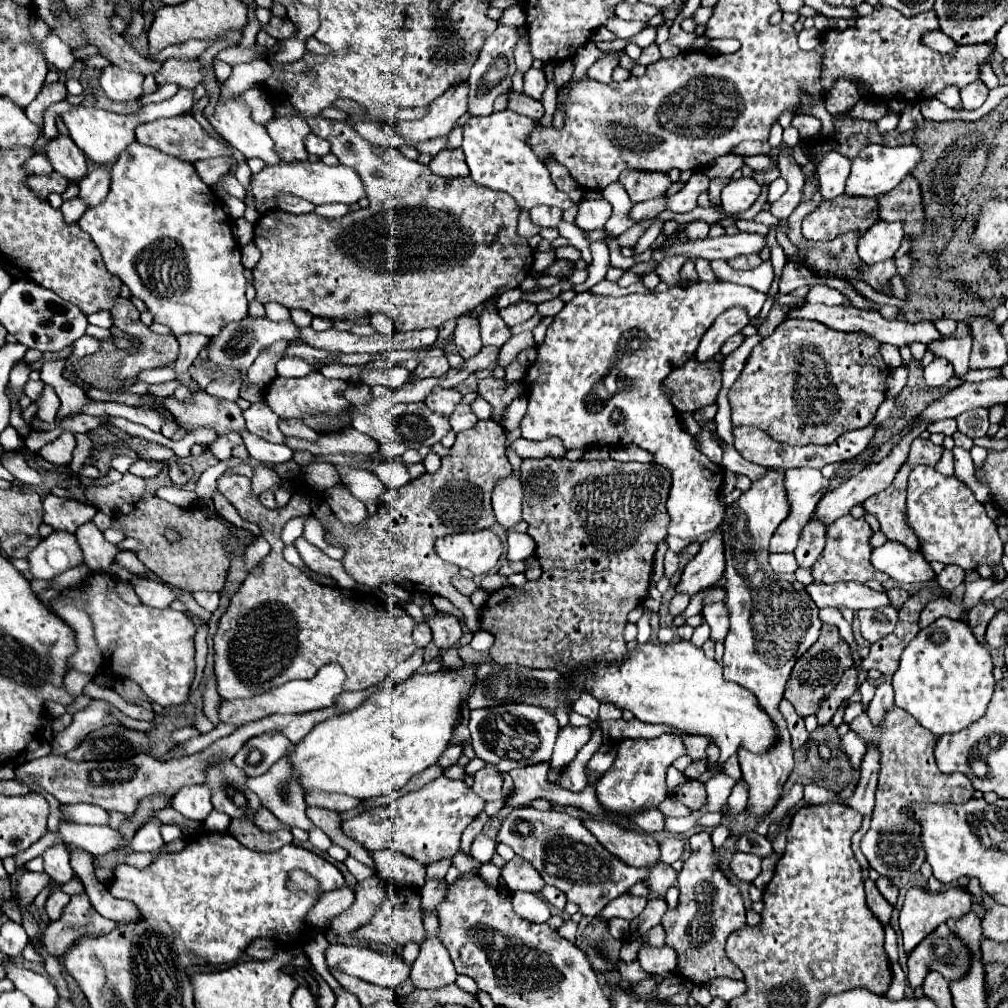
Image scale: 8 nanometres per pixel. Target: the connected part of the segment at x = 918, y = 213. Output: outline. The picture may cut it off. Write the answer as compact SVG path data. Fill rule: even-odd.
M908 176L900 186L890 190L888 194L882 194L878 198L880 202L880 220L886 222L902 222L908 236L918 236L924 232L924 210L920 200L920 186L918 180Z

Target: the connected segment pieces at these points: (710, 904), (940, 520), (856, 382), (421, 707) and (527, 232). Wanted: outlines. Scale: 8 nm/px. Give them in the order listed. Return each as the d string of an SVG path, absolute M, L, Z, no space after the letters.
M708 830L694 834L688 844L692 854L690 860L684 860L678 874L678 906L674 910L668 910L660 922L666 930L666 946L674 948L678 954L678 974L698 986L718 976L744 980L744 974L740 974L740 970L732 966L724 952L728 934L732 934L732 930L738 930L740 926L746 926L746 910L740 890L732 886L720 870L720 860L716 860L714 856L716 848L712 846Z
M916 466L908 478L906 522L912 528L912 532L918 536L920 552L928 562L938 560L942 564L956 564L962 570L976 570L978 566L990 566L994 574L1000 574L1004 544L996 532L994 522L986 516L984 506L974 498L974 494L958 478L954 478L954 476L946 478L930 466Z
M784 320L778 328L752 348L750 360L728 392L734 426L760 426L784 444L832 444L848 430L864 428L872 422L884 400L886 376L890 368L882 360L876 338L860 332L836 332L814 320Z
M474 668L410 676L390 690L378 692L356 710L316 724L298 744L290 746L292 766L300 774L304 794L312 790L346 794L358 800L398 792L414 774L436 764L448 748L460 706L474 686Z
M520 212L520 220L518 220L518 232L522 234L522 238L532 238L532 236L536 236L538 232L540 232L540 228L536 226L536 224L532 224L532 220L528 218L528 212Z

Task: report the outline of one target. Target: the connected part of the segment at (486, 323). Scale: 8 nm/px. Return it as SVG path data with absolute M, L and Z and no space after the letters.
M488 300L486 310L480 316L480 336L482 336L482 344L488 346L502 346L506 340L510 340L512 332L510 328L500 320L498 310L494 306L494 300Z

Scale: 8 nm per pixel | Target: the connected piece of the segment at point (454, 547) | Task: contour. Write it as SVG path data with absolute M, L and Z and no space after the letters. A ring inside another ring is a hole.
M492 530L450 534L438 538L434 548L442 560L466 568L476 576L488 574L502 554L502 542Z

